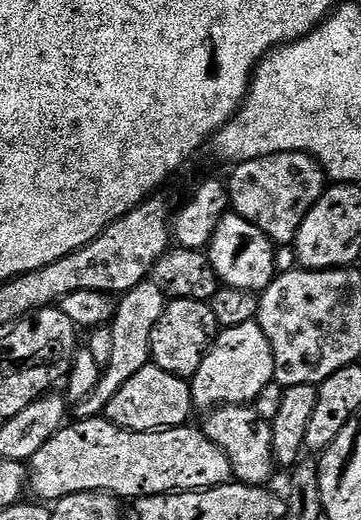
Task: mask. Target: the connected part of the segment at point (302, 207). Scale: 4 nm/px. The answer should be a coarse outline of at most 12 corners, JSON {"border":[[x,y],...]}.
{"border":[[306,153],[235,164],[230,209],[278,247],[328,188]]}

